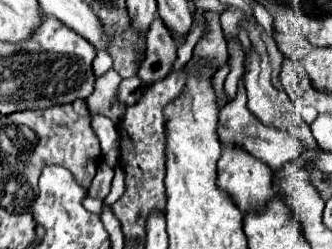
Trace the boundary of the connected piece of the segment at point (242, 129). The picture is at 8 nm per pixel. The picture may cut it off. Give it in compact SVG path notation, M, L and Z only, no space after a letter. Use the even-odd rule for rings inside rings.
M244 77L238 81L238 95L234 101L226 103L222 107L222 117L218 121L218 135L222 143L238 143L242 147L248 149L248 153L252 153L254 157L262 159L264 163L268 163L274 171L278 171L284 163L296 160L302 155L306 155L308 147L302 139L298 139L296 135L290 135L288 131L280 131L274 127L266 127L262 125L246 107L246 87L244 87Z

